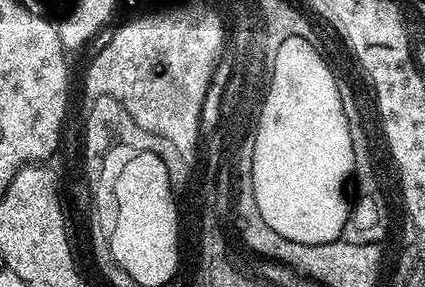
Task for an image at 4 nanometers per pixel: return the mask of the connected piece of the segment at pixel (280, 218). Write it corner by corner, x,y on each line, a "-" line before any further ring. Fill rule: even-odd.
295,41
295,42
288,42
283,47
279,48
277,51
277,54
279,55
278,60
271,63
271,74
268,76
268,78
273,83
272,87
272,94
271,96
267,97
267,101
269,104
265,106
265,119
264,121
259,121
257,125
257,133
255,135
255,143
254,143
254,159
257,161
257,203
260,205
264,211
265,211
265,220
267,220
269,223
273,223
273,228
276,229
276,231
281,231
281,237
287,237
287,241
299,241
303,245
324,245
325,243
330,243
331,241
335,241
339,237
339,225
347,221
348,215
350,212
350,204
347,202
341,203
341,200
345,197
345,182
349,183
351,176
354,174
353,172
353,136
354,132
352,130
349,131
349,119
347,116
345,116
345,113
347,114
347,103
345,99
343,98
343,91
342,88
337,88
337,79
335,76
333,76
333,71
331,68
329,68
329,63
326,60
326,56
324,54
314,54
314,50
312,50
310,47
305,47
304,41
-
281,99
285,99
285,107
277,107
281,103

